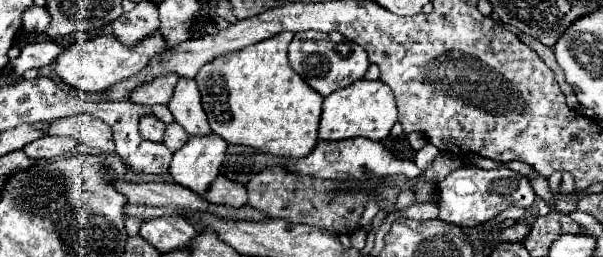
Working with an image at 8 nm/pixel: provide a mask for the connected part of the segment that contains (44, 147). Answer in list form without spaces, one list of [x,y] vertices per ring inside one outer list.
[[[43,136],[35,142],[29,142],[29,146],[23,148],[23,152],[31,160],[41,160],[41,158],[55,158],[61,154],[69,154],[79,146],[79,142],[71,136]]]

